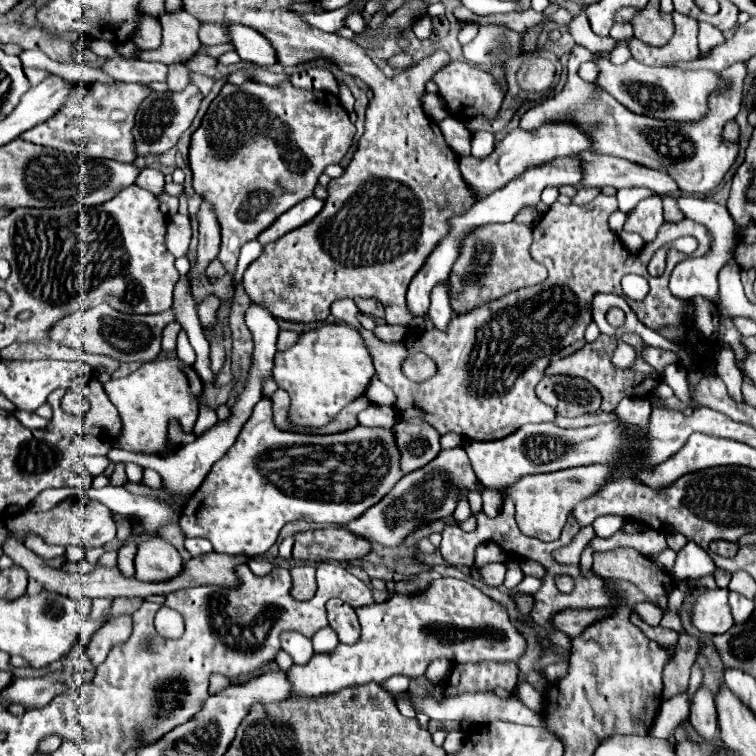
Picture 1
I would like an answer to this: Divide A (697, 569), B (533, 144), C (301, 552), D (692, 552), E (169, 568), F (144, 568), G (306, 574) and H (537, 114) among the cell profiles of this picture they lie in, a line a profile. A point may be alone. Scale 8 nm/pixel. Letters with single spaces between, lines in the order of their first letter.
A D
B
C
E F
G
H

